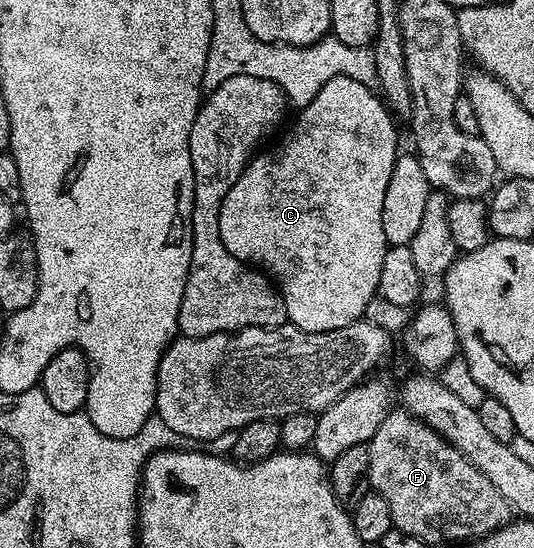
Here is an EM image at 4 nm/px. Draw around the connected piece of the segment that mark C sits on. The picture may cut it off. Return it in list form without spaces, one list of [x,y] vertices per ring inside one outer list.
[[[336,77],[323,83],[319,95],[315,95],[311,103],[300,106],[298,113],[301,114],[298,115],[293,130],[278,143],[277,150],[274,153],[258,152],[239,175],[235,187],[227,191],[223,199],[223,207],[219,211],[219,235],[223,239],[223,247],[227,247],[227,251],[231,251],[235,259],[245,262],[250,267],[260,267],[265,271],[273,269],[272,276],[279,286],[288,324],[308,333],[326,333],[362,320],[365,316],[365,308],[371,303],[373,297],[378,296],[379,274],[389,248],[386,235],[383,234],[383,195],[387,195],[387,183],[391,179],[391,171],[399,156],[397,129],[393,126],[394,114],[390,113],[389,106],[384,100],[370,86],[350,77]]]

